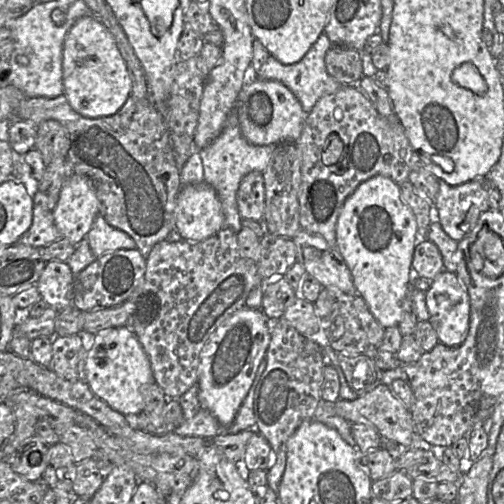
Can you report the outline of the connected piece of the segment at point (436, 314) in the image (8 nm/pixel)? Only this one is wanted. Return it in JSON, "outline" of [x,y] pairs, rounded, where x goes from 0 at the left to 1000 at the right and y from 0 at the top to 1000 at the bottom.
{"outline":[[[877,536],[843,579],[851,639],[873,681],[905,688],[931,657],[933,595],[905,542]]]}

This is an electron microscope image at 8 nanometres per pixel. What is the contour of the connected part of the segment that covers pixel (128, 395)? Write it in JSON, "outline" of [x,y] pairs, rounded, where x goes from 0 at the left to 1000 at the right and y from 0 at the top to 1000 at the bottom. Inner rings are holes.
{"outline":[[[250,649],[204,653],[169,681],[169,692],[171,758],[181,776],[244,823],[284,817],[278,768],[308,756],[296,710],[268,663]]]}

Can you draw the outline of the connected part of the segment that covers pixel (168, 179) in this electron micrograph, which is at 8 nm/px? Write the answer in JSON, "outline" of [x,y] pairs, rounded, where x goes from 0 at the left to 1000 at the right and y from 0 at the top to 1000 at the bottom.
{"outline":[[[127,187],[109,194],[52,194],[32,216],[28,238],[58,240],[71,248],[91,238],[111,238],[133,256],[139,276],[133,310],[147,343],[179,355],[196,399],[196,425],[216,446],[252,462],[288,514],[315,480],[363,478],[347,448],[351,389],[361,371],[355,333],[329,244],[294,192],[258,188],[234,222],[196,234],[175,234],[153,224]]]}

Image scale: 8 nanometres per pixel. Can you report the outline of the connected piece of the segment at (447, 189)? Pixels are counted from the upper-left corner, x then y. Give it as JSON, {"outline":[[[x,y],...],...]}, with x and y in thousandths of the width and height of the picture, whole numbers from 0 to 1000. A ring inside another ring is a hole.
{"outline":[[[968,353],[907,369],[871,357],[871,379],[859,401],[863,429],[893,472],[911,480],[942,450],[954,423],[970,415],[976,373]]]}

